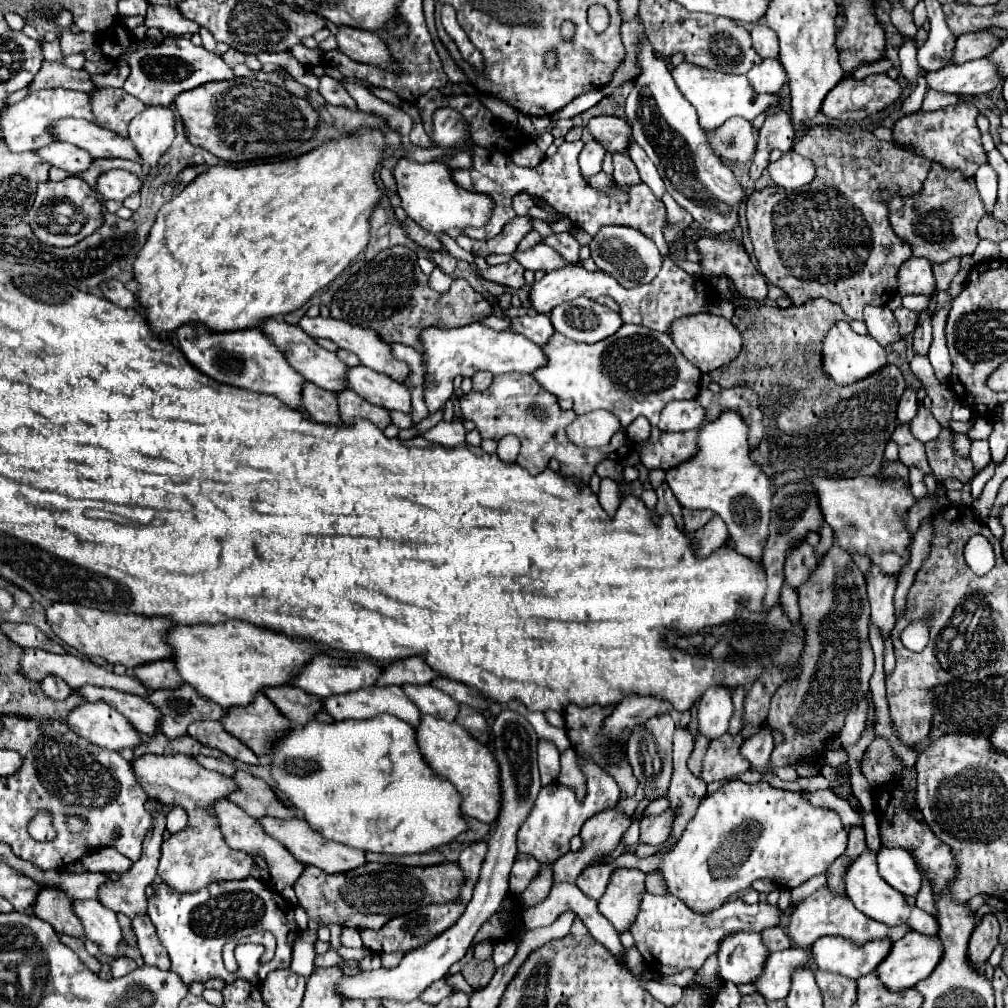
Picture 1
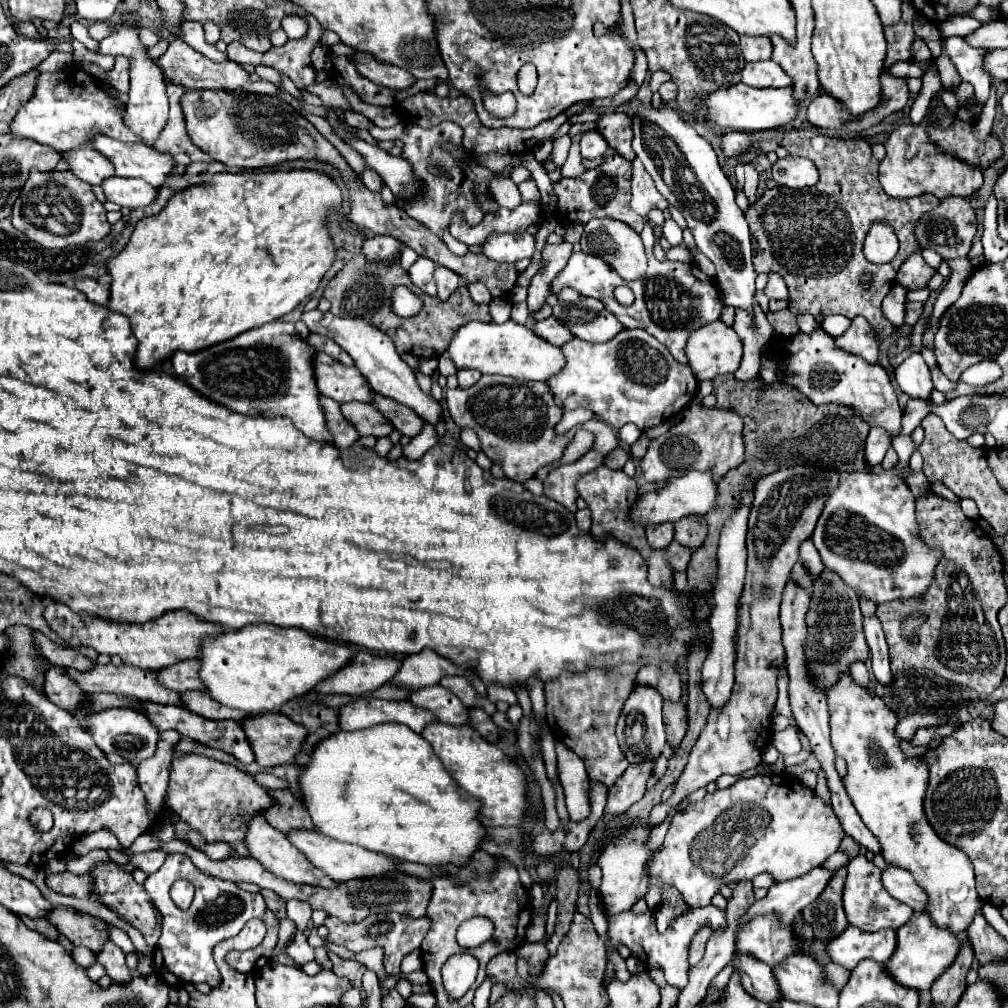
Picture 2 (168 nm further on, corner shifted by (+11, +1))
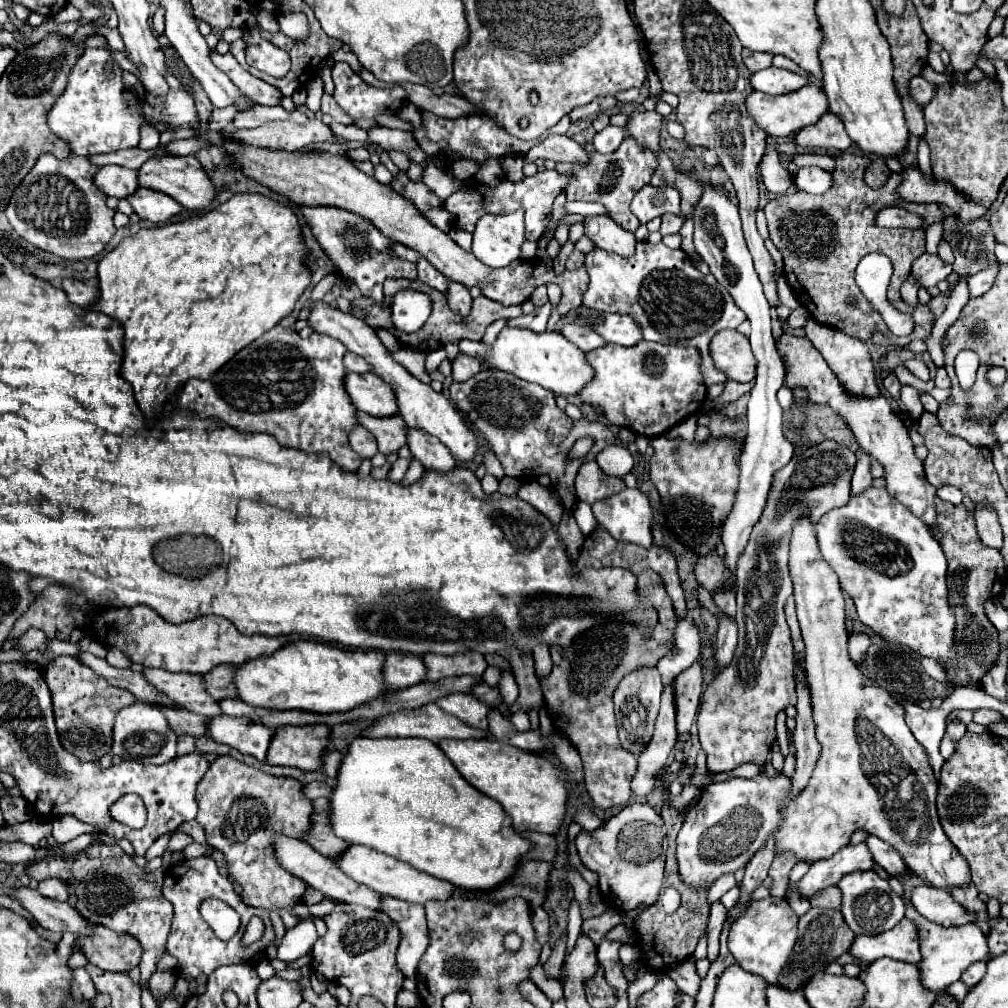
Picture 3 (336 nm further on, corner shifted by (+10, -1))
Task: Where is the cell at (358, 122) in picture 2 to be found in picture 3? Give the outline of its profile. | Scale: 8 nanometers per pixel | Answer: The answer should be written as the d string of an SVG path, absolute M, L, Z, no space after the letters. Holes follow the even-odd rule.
M371 127L369 131L369 139L377 145L381 145L381 149L395 149L395 151L405 151L407 155L411 155L419 165L423 165L421 159L421 149L417 147L417 143L413 141L413 137L407 131L399 131L399 129L387 129L387 127Z

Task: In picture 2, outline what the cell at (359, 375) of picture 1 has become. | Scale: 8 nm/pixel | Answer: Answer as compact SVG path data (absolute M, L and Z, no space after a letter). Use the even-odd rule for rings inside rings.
M378 395L374 399L374 407L378 407L382 413L386 413L386 417L390 417L392 425L406 437L416 437L422 431L424 421L412 409L406 409L404 405L394 405L394 401L390 401L388 397L382 399Z

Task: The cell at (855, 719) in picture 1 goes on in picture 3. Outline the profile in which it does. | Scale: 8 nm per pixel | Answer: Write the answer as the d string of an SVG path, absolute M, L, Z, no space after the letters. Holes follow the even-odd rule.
M851 633L849 635L849 657L855 665L859 665L865 659L867 647L869 647L869 637L861 635L861 633Z

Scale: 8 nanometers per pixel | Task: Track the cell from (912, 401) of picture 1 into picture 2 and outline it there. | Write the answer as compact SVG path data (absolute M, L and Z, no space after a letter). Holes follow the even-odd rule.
M870 429L864 445L864 459L868 469L882 463L890 443L892 443L892 437L886 437L886 429Z

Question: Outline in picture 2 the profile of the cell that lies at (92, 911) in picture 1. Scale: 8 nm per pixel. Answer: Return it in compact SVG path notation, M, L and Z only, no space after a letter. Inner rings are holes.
M112 941L106 943L106 949L102 949L102 953L96 953L98 963L104 965L106 975L112 979L114 985L126 985L132 979L132 971L128 969L126 961L124 961L124 953L120 947L116 947Z

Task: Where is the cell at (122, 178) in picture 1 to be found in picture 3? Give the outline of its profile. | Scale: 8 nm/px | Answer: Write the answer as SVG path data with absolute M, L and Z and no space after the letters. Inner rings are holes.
M139 187L135 195L127 197L127 201L141 219L147 219L151 223L165 223L181 211L181 205L175 199L147 187Z

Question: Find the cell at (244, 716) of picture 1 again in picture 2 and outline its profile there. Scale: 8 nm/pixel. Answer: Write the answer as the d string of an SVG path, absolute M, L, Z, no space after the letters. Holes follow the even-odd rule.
M282 713L252 715L242 725L254 749L256 763L262 767L294 763L308 735L304 725L294 723Z

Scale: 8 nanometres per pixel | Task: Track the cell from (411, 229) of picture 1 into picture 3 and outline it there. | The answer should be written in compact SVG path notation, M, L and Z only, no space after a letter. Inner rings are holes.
M227 141L227 153L231 157L231 165L241 169L249 179L275 189L281 195L287 195L291 201L299 205L309 207L339 207L343 211L351 211L355 215L363 215L363 219L371 219L383 235L389 239L403 243L421 257L425 257L437 271L441 271L445 277L463 283L465 287L479 285L483 289L483 295L503 303L503 305L521 305L527 301L535 287L543 283L557 283L563 289L563 301L559 303L559 313L567 315L571 309L577 309L581 305L581 295L587 289L589 275L585 269L577 271L563 271L563 275L555 275L553 271L545 271L543 263L539 259L517 259L501 269L491 269L479 259L475 259L473 253L463 251L447 233L439 231L435 225L431 225L407 199L397 195L389 185L383 185L375 181L373 177L359 171L353 161L347 155L341 153L301 153L301 151L271 151L261 149L255 145L243 145L239 141Z

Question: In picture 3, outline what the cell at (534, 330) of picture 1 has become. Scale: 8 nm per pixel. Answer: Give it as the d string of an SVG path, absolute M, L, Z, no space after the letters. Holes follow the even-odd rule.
M563 323L559 327L559 333L567 341L571 341L573 345L577 345L581 351L591 351L591 349L597 349L597 347L605 345L605 341L595 331L591 331L589 327L585 327L583 323Z

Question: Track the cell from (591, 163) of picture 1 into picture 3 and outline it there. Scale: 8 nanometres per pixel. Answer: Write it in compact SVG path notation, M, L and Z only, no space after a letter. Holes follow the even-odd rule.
M607 125L603 131L599 131L595 137L593 137L593 147L597 153L613 153L621 141L625 139L625 129L623 127L613 127L613 125Z

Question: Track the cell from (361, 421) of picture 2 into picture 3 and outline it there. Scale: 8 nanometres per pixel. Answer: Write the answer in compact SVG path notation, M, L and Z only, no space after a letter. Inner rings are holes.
M357 411L357 423L365 427L367 431L373 433L377 439L379 451L383 455L389 455L391 451L397 451L399 447L405 445L405 435L407 435L407 425L403 423L401 415L391 415L391 417L371 417L367 413Z

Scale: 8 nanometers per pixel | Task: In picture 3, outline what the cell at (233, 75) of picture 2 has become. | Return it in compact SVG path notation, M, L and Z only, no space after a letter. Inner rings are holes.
M211 51L211 59L213 59L215 67L221 69L239 87L239 91L243 91L243 95L251 97L259 105L279 105L281 93L273 85L269 85L263 79L257 79L249 71L245 71L231 53L221 55L217 51Z

